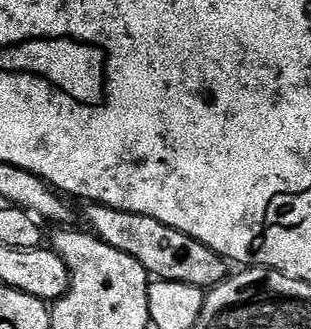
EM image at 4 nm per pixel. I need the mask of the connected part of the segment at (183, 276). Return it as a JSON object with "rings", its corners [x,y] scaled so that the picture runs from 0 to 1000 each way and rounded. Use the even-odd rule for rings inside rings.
{"rings":[[[286,617],[270,626],[283,693],[302,720],[331,739],[421,775],[476,824],[482,845],[511,854],[572,854],[624,866],[662,884],[711,863],[730,839],[730,796],[682,757],[473,653],[447,653],[392,635],[360,635],[341,623]]]}

